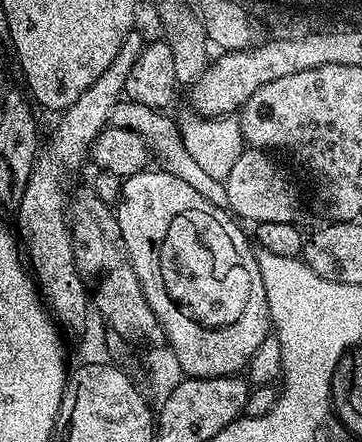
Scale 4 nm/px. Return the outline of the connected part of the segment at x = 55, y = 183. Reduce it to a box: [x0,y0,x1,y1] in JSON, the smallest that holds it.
[17,29,145,328]

